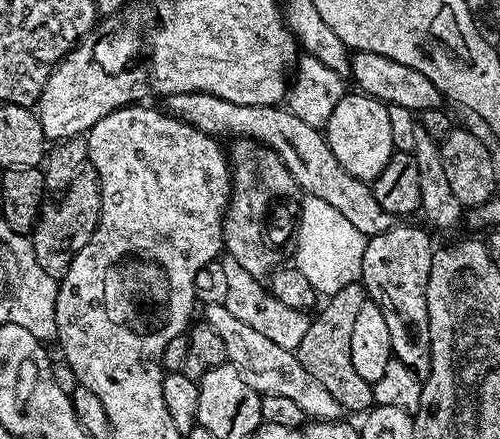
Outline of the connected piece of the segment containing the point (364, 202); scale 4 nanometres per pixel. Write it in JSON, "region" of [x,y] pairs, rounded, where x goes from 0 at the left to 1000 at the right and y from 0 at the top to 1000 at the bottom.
{"region":[[[418,212],[340,216],[326,223],[324,239],[346,267],[380,280],[384,289],[406,303],[418,303],[422,312],[444,317],[448,308],[456,308],[460,317],[512,321],[536,339],[546,339],[564,362],[564,371],[572,371],[572,390],[580,390],[580,399],[588,399],[602,435],[618,449],[652,453],[652,462],[660,462],[660,472],[672,474],[688,497],[700,499],[700,508],[708,508],[708,517],[716,517],[716,526],[724,526],[730,544],[748,535],[764,535],[764,526],[780,526],[780,517],[788,510],[786,490],[770,481],[764,462],[756,462],[756,453],[748,453],[742,419],[720,405],[710,405],[708,399],[692,390],[684,371],[670,360],[668,344],[656,330],[650,305],[638,294],[620,289],[620,280],[604,280],[604,271],[596,271],[596,262],[588,262],[582,248],[560,239],[478,239],[476,235],[460,235],[460,226],[436,226],[436,216],[420,216]]]}

